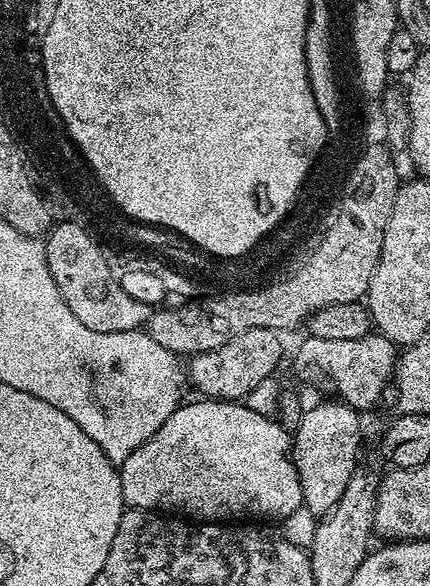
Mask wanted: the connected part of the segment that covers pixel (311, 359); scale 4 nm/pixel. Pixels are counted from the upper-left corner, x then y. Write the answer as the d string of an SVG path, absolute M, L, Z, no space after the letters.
M369 334L362 338L345 338L342 340L331 340L330 338L318 338L309 335L307 339L301 342L300 349L296 352L296 372L302 379L308 380L311 376L318 375L319 372L324 376L328 376L329 382L336 387L337 394L335 395L355 410L372 408L379 402L380 395L383 392L385 395L395 373L398 359L397 345L393 344L391 340L379 334Z

